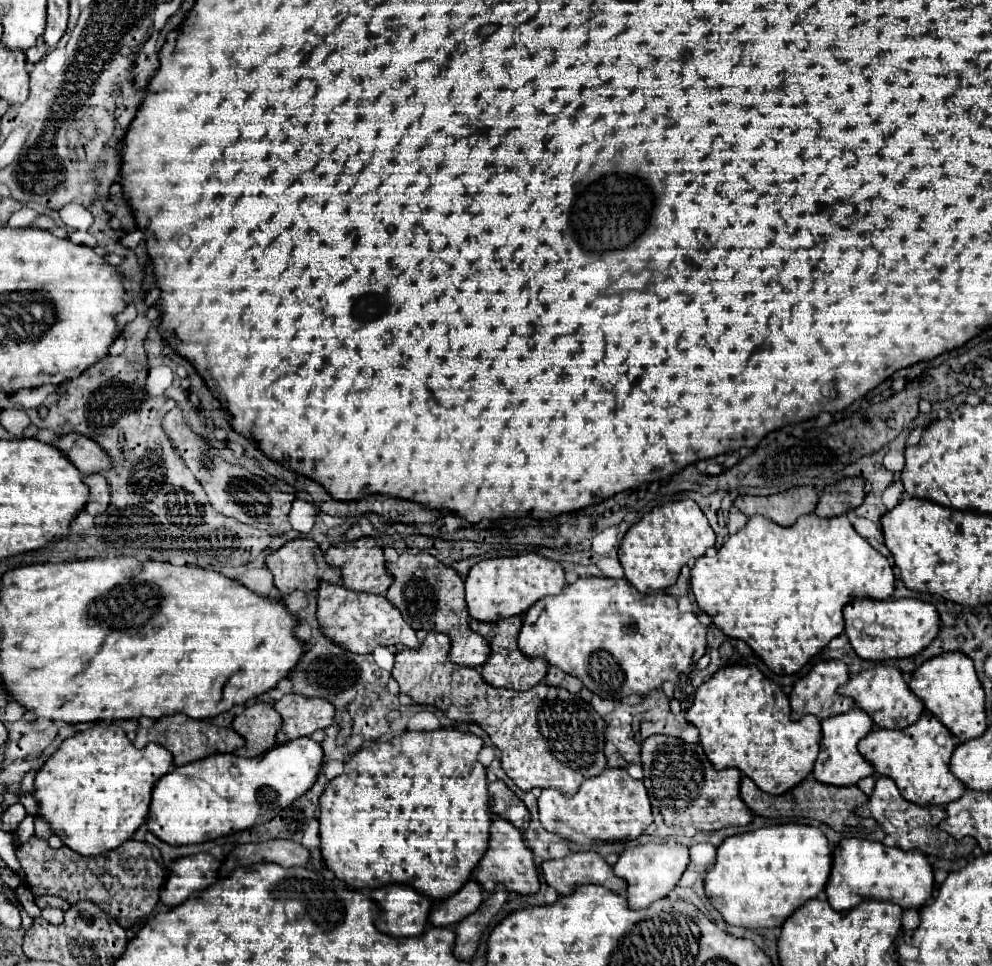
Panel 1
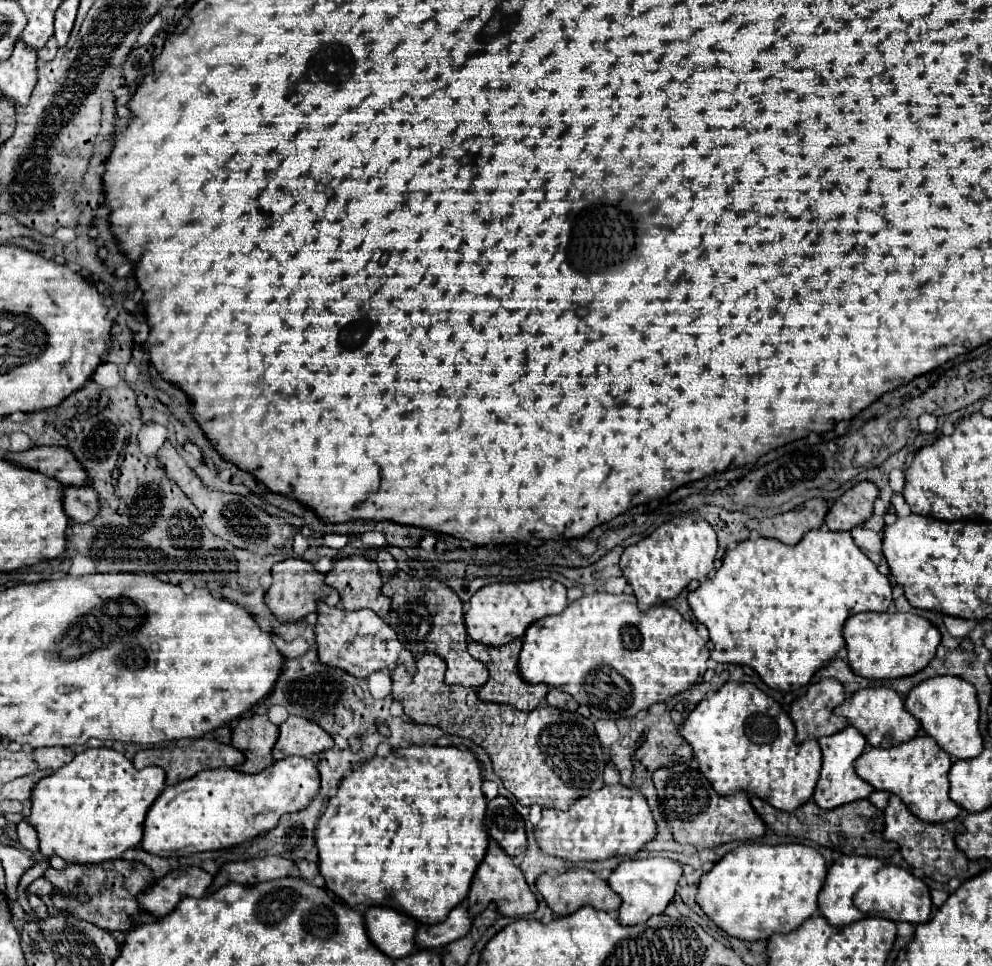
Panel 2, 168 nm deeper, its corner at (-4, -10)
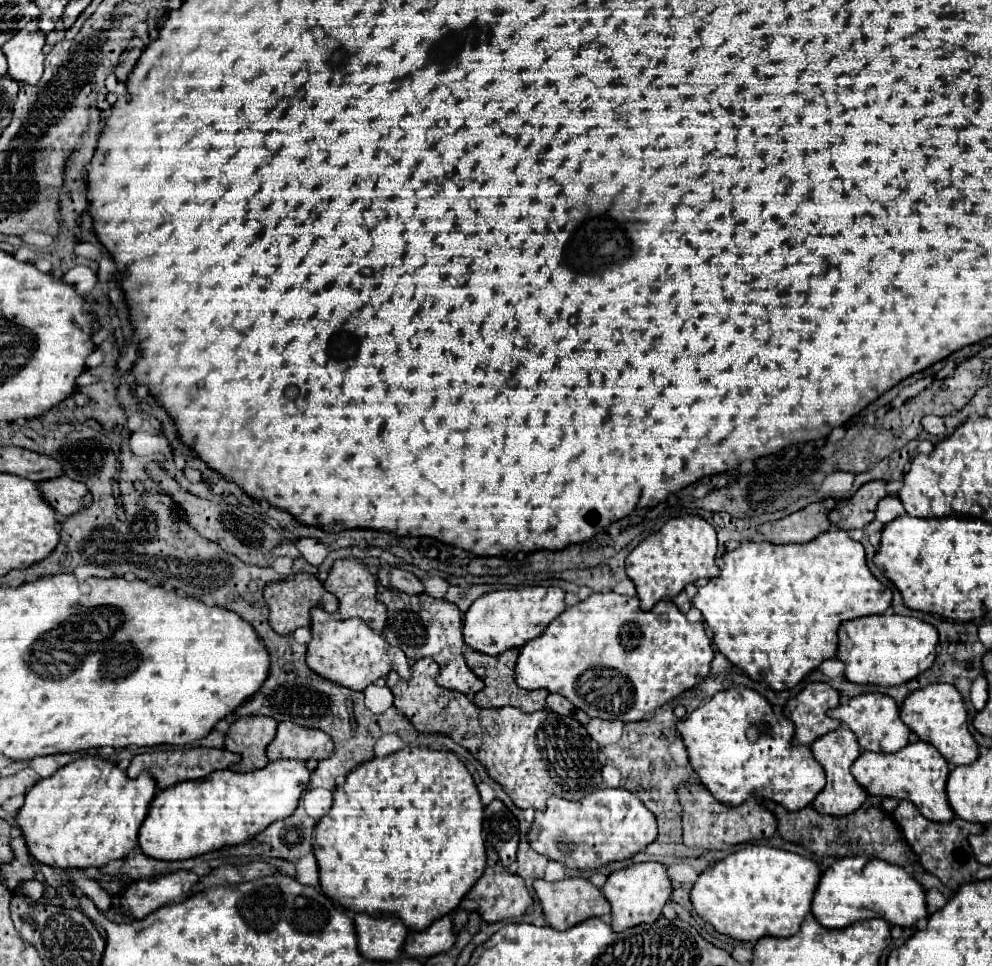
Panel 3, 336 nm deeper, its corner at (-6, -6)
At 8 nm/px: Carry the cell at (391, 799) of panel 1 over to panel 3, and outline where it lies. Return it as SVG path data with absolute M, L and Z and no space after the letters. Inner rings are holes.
M408 746L390 756L364 762L362 766L358 766L346 776L346 782L342 786L334 790L334 804L330 812L316 824L314 856L318 860L322 892L346 910L366 912L366 914L378 914L378 912L396 914L404 922L404 926L408 926L410 930L426 930L432 922L450 914L460 904L460 900L468 894L468 890L478 882L480 874L484 872L486 848L484 848L484 838L482 838L482 810L484 806L480 802L480 794L476 790L474 778L470 776L468 768L458 760L458 756L452 752L436 752L430 748Z

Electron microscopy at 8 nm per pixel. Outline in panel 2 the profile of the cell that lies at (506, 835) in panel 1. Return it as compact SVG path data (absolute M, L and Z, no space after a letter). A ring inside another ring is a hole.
M490 840L486 858L482 860L482 864L476 870L476 876L472 880L472 886L486 886L486 890L492 894L492 902L498 904L498 912L504 916L524 916L524 914L532 914L538 908L536 896L532 894L522 870L514 864L514 858L508 856L502 846L494 840Z

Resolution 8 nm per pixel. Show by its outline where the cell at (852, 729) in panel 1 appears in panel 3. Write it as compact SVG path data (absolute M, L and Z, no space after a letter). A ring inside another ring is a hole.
M842 726L838 730L828 732L826 736L818 738L810 746L810 750L812 750L812 756L816 758L816 762L820 762L820 766L826 772L826 786L824 786L824 790L812 802L814 810L820 812L820 814L828 814L828 816L846 816L846 814L856 812L862 806L862 802L866 800L866 796L868 796L866 790L850 774L852 762L860 756L860 746L856 742L856 736L848 728Z

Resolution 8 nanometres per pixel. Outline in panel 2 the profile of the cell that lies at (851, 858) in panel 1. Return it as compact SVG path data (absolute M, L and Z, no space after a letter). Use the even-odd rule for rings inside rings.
M840 856L828 870L826 886L818 896L818 906L820 914L826 916L832 926L846 926L868 916L922 924L930 920L932 912L930 890L920 878L916 878L906 868L892 866L880 858L870 856Z

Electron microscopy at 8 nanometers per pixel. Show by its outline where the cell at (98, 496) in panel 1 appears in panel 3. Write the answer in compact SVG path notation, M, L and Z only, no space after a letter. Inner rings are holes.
M68 476L50 478L38 484L38 490L42 498L62 516L76 514L92 502L92 496L88 494L88 488L80 482L70 480Z

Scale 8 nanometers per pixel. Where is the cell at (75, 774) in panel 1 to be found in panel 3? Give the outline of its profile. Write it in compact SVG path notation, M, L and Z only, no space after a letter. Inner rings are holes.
M78 758L66 766L62 766L54 776L38 780L32 790L26 792L26 802L16 816L16 824L22 830L28 852L46 866L56 868L102 868L110 860L120 860L128 856L132 848L138 844L138 828L142 826L148 806L154 798L156 784L150 774L142 774L136 780L130 780L116 764L106 762L102 758Z

